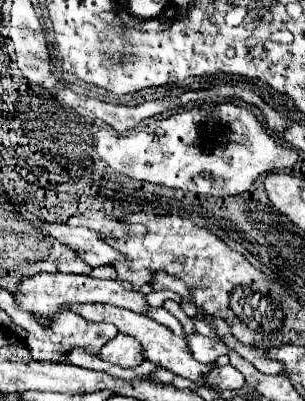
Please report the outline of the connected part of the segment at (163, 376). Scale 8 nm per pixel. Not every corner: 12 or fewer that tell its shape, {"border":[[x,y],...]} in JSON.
{"border":[[159,367],[155,372],[143,376],[163,384],[172,383],[175,374]]}

